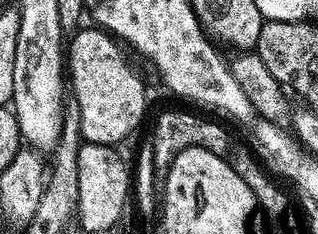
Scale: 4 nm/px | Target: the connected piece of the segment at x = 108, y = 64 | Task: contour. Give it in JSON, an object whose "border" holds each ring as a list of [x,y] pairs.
{"border":[[[81,27],[75,33],[77,36],[73,38],[72,45],[66,48],[70,92],[76,95],[74,106],[80,115],[81,137],[89,144],[116,146],[144,120],[144,84],[120,53],[121,45],[103,28],[91,27]]]}

